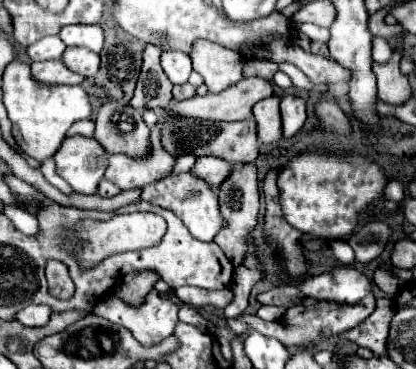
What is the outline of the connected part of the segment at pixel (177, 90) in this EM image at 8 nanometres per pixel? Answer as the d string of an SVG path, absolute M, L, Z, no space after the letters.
M190 83L182 85L174 85L172 89L173 102L179 102L180 100L188 99L194 96L196 88Z

